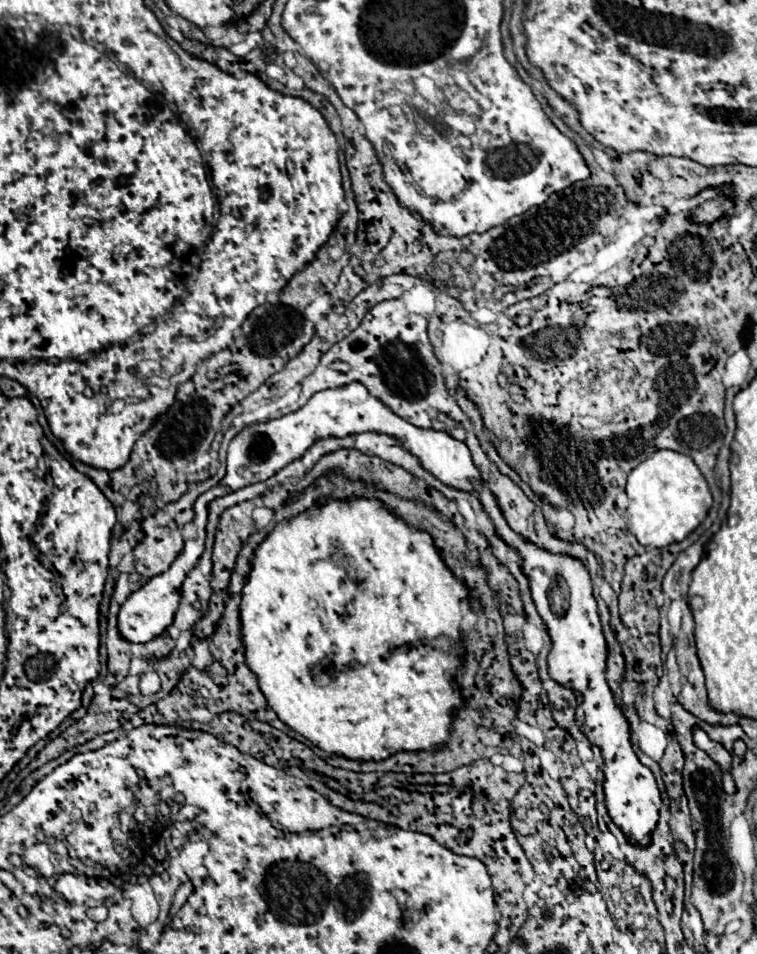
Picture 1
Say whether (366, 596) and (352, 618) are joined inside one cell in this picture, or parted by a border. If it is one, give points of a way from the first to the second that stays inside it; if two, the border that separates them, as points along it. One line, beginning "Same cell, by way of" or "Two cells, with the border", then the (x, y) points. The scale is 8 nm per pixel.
Same cell, by way of (354, 620)

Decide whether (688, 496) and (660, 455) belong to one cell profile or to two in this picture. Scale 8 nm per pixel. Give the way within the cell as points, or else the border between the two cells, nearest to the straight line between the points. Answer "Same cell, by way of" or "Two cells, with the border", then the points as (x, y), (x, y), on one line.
Same cell, by way of (681, 494)

